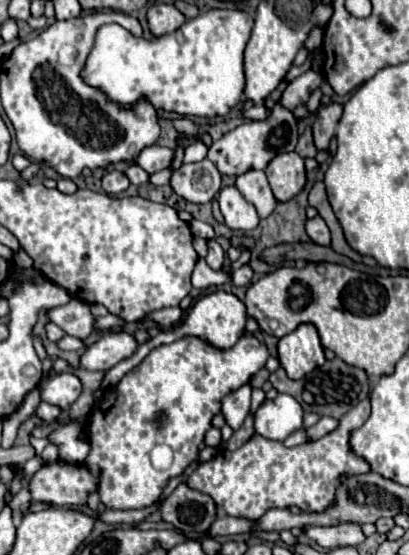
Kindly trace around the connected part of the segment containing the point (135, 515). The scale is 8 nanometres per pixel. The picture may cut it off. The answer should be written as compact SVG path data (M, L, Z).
M160 502L142 508L142 510L108 510L104 512L104 522L110 524L138 524L142 520L146 520L150 514L154 514L160 508Z

